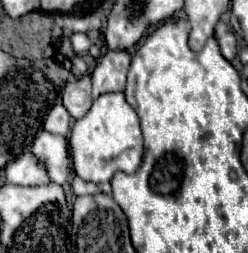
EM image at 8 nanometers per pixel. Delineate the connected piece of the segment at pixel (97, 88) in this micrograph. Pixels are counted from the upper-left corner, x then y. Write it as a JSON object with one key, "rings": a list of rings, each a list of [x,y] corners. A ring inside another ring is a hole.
{"rings":[[[106,50],[92,72],[92,96],[98,98],[106,92],[122,92],[132,56],[128,50]]]}

